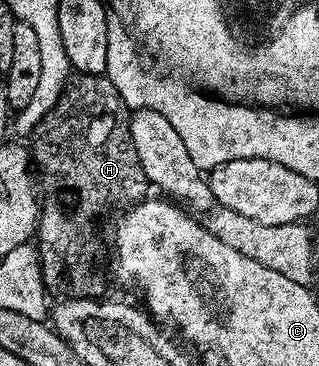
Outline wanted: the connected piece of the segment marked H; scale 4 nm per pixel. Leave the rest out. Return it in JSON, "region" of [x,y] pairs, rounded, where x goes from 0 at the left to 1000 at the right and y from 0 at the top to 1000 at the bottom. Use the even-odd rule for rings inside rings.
{"region":[[[226,202],[197,262],[235,262],[235,273],[201,270],[154,301],[94,374],[91,413],[119,456],[163,459],[176,486],[248,536],[229,579],[210,585],[179,557],[125,566],[116,697],[150,790],[176,787],[197,814],[310,814],[326,798],[323,754],[295,721],[317,683],[301,601],[342,574],[392,574],[445,549],[464,533],[467,495],[417,399],[404,298],[335,205]]]}

